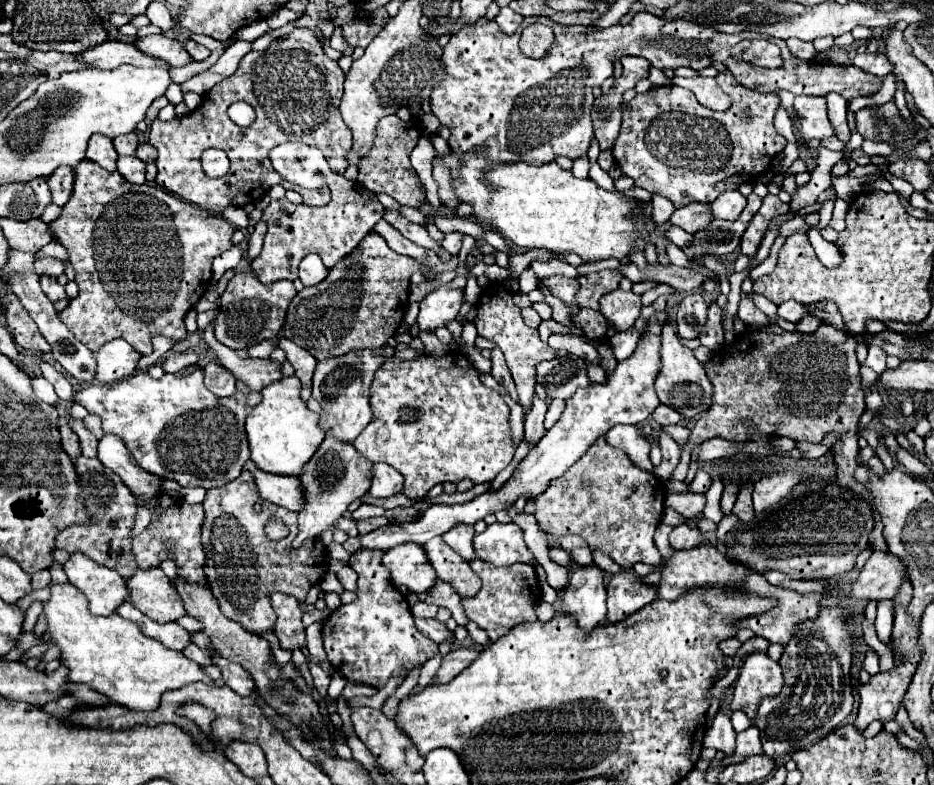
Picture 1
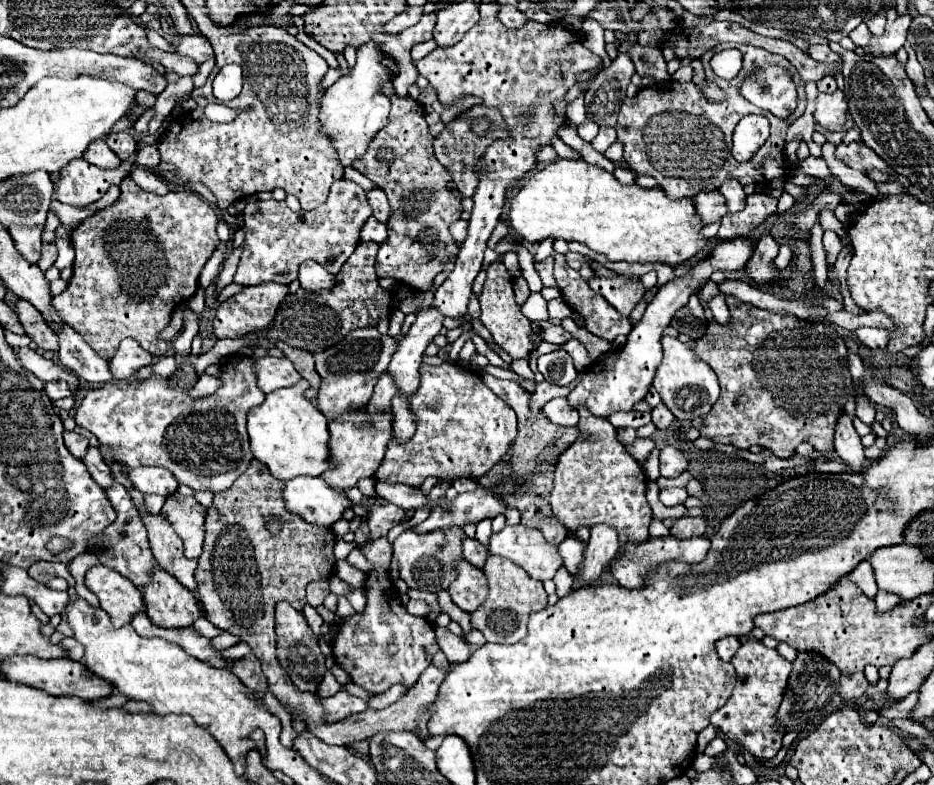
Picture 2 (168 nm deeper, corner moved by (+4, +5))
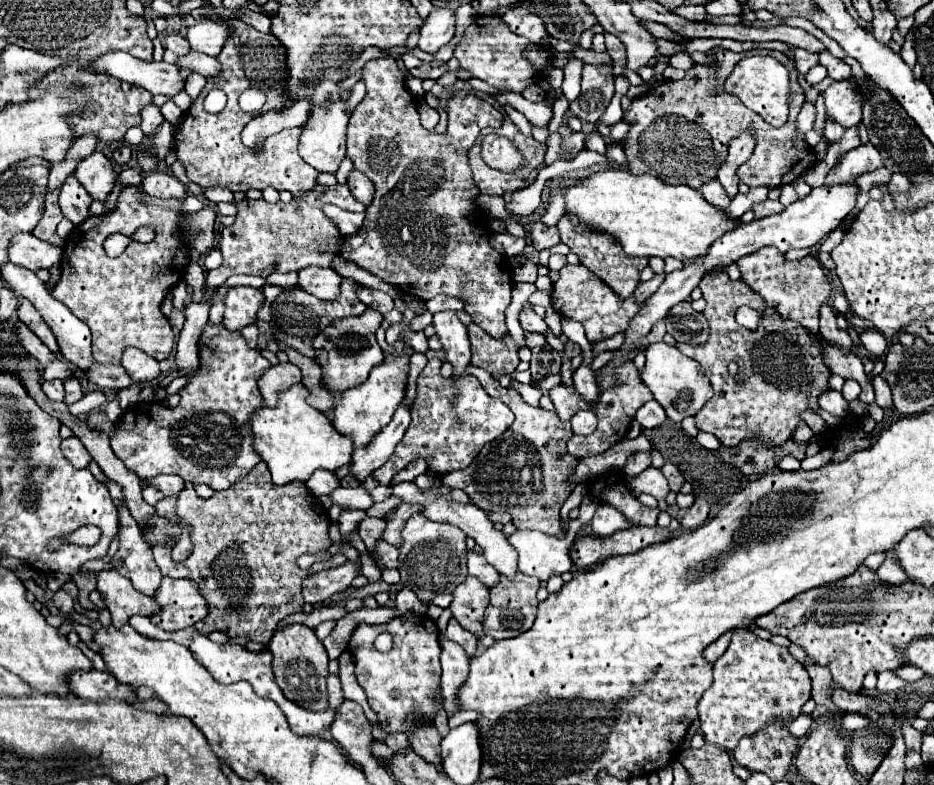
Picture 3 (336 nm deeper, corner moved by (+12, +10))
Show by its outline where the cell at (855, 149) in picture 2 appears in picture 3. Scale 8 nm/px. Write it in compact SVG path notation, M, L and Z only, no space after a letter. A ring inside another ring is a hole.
M827 118L827 122L825 122L825 130L823 130L827 142L837 142L837 140L841 140L843 132L845 132L845 128L843 128L841 124L837 124L835 120Z

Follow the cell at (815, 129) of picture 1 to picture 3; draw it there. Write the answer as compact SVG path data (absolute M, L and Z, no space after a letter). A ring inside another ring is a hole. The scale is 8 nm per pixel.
M851 80L833 82L823 94L827 116L845 128L859 124L863 108L863 98L859 94L861 92Z

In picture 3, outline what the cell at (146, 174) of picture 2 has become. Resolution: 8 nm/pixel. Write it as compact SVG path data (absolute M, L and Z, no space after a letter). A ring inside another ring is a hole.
M151 172L143 178L143 190L153 198L175 198L183 202L187 198L185 186L167 172Z

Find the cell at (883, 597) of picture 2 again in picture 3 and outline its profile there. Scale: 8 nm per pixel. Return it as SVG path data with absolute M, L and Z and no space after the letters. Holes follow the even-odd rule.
M889 550L889 552L887 552L887 558L885 558L885 562L879 566L877 574L879 574L879 578L881 578L883 582L887 582L887 584L901 584L901 582L907 580L905 570L901 568L899 560L895 558L895 550Z

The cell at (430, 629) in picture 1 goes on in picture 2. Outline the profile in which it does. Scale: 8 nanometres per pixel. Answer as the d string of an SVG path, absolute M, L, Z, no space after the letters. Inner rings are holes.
M433 627L435 629L435 637L437 637L437 643L441 647L441 651L445 653L445 657L451 661L451 663L463 663L471 657L469 653L469 645L465 639L453 635L447 627Z

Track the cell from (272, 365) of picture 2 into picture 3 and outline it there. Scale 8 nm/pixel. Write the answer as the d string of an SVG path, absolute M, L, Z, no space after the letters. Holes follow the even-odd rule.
M277 364L267 370L267 374L259 380L259 390L263 394L263 402L267 406L277 406L279 394L289 390L293 384L301 382L301 370L293 364Z

